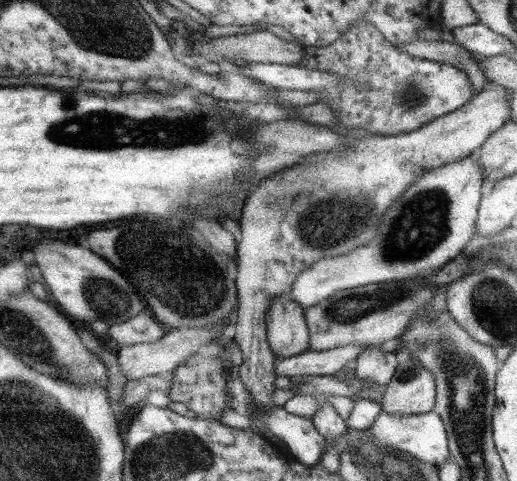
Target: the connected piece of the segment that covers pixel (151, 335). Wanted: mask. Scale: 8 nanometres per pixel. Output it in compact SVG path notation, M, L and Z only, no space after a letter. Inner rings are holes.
M142 311L122 324L108 325L107 334L114 338L120 347L124 347L140 342L158 342L158 338L162 338L167 331L149 311Z

